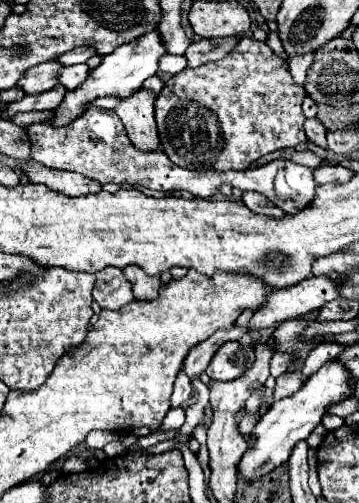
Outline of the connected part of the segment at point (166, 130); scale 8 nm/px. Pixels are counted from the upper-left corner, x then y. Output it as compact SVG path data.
M240 37L228 57L208 61L196 69L184 69L170 77L156 99L156 123L160 135L160 149L172 163L196 171L238 171L252 161L278 149L306 143L302 99L306 91L292 81L286 59L278 57L264 41Z

